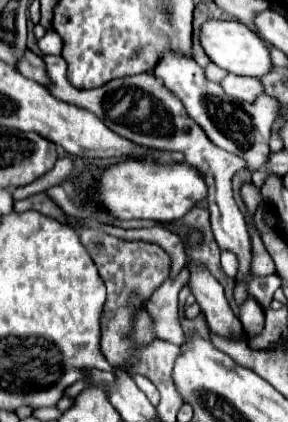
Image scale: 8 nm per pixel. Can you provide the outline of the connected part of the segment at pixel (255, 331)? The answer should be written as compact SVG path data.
M248 296L244 306L240 306L240 322L244 326L244 332L250 334L250 338L258 336L264 328L264 312L252 296Z

